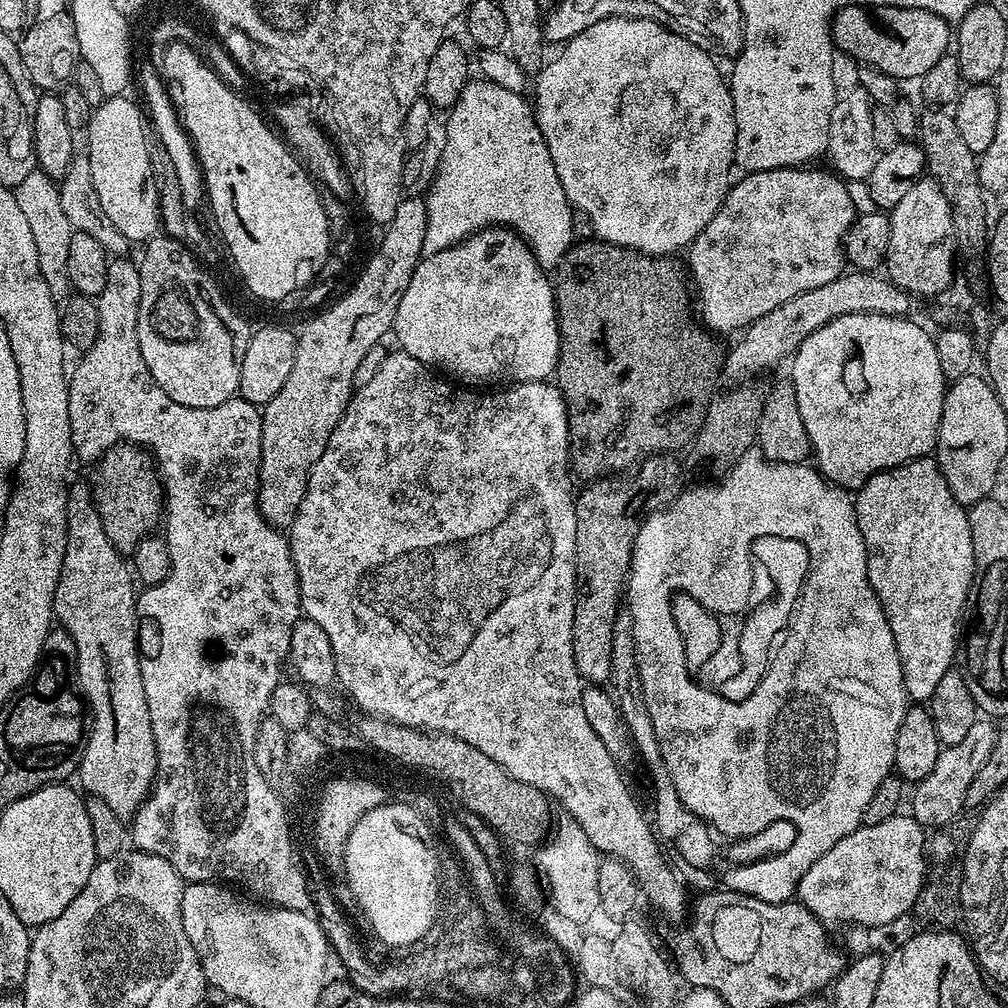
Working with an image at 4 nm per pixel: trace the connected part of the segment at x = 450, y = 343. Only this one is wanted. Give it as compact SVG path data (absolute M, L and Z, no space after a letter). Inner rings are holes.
M493 226L481 228L473 232L453 248L447 248L441 252L435 252L433 256L424 256L416 265L414 274L410 278L410 286L402 294L398 302L398 310L394 314L392 332L398 343L399 351L418 358L418 362L427 364L429 368L456 382L463 382L468 386L476 386L479 380L508 380L509 385L529 384L535 380L547 381L555 373L558 354L560 353L560 327L556 321L556 294L553 285L546 277L545 269L540 267L539 262L534 258L531 248L520 237L519 234L510 228Z

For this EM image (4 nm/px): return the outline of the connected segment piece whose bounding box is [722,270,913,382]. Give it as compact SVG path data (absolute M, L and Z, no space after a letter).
M852 270L847 274L841 274L838 278L834 278L834 282L826 282L826 286L818 286L818 290L806 290L802 294L798 294L794 298L790 298L786 302L782 302L782 306L778 306L774 310L770 310L770 314L766 314L762 318L758 318L749 324L747 328L739 333L736 345L731 349L727 349L724 358L724 367L722 369L723 379L747 381L747 376L760 376L767 368L772 368L775 364L780 364L789 359L800 348L800 343L809 336L814 334L814 330L821 328L826 322L830 322L839 316L846 314L854 314L855 312L873 312L874 314L886 314L887 316L908 316L911 313L913 297L909 293L901 292L897 284L885 278L883 275L873 274L868 270Z

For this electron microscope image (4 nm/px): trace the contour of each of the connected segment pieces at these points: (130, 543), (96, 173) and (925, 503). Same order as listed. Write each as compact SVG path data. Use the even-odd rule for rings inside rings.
M127 442L105 450L95 468L96 477L90 480L90 487L98 518L102 520L102 530L121 554L131 553L144 537L153 535L161 523L164 485L159 471L141 445Z
M127 95L109 96L93 111L86 129L88 135L88 149L86 155L90 166L90 178L94 182L94 190L98 190L98 202L102 202L102 210L106 210L106 218L122 230L122 234L129 242L147 242L161 231L160 204L156 200L155 191L150 188L150 154L146 154L149 133L146 128L146 116L141 105L127 100Z
M931 455L920 457L919 460L912 460L909 464L900 464L897 468L888 468L884 472L874 474L865 484L855 493L854 503L856 506L856 521L858 530L862 530L862 538L866 542L868 551L868 581L886 614L886 622L890 622L890 630L894 634L894 642L898 650L898 658L902 662L902 678L908 691L909 701L928 702L931 701L934 690L938 682L948 672L953 671L954 664L952 659L958 656L958 636L956 631L961 631L962 624L959 624L960 611L965 611L966 605L970 600L972 590L972 580L976 576L976 563L974 562L974 542L970 538L970 522L965 505L959 504L950 494L950 486L946 486L946 478L942 470L936 464Z

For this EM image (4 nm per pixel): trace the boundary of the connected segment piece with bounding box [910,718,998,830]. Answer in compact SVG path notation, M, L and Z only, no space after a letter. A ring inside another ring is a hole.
M988 718L977 719L974 726L966 733L962 742L941 747L938 754L938 762L934 770L926 778L922 778L910 792L910 814L917 822L928 830L940 830L955 818L959 812L965 811L966 790L970 790L970 782L974 782L974 774L982 770L986 758L990 756L990 750L994 750L994 742L998 735L998 729Z

